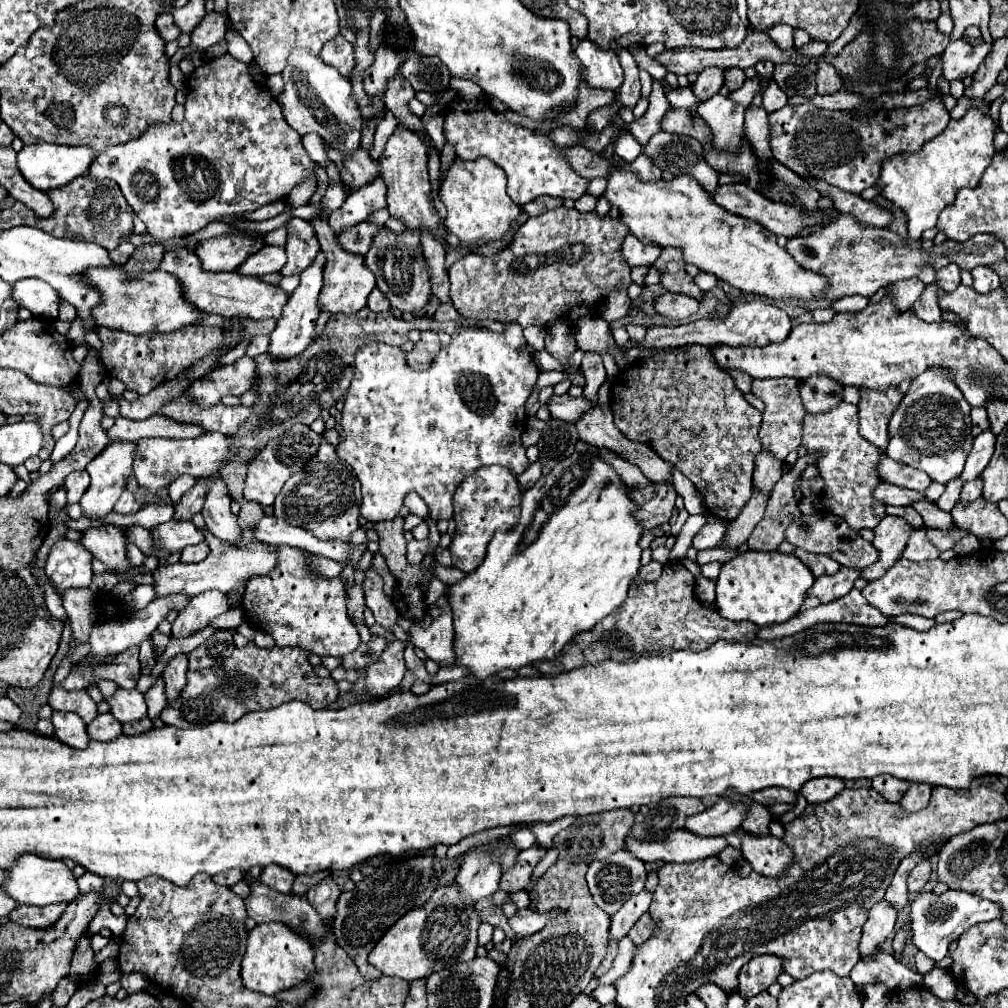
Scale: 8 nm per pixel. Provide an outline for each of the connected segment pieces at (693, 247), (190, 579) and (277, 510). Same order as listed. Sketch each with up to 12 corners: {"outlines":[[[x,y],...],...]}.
{"outlines":[[[614,164],[604,198],[632,236],[680,248],[744,294],[816,300],[826,278],[692,176]],[[204,534],[208,558],[166,564],[152,574],[156,598],[226,594],[242,580],[268,574],[274,546],[224,546]],[[334,446],[286,484],[274,516],[316,538],[358,530],[360,482]]]}

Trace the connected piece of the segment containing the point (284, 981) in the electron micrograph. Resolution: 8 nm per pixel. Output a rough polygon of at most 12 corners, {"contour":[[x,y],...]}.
{"contour":[[284,922],[248,932],[242,984],[260,994],[308,978],[310,942]]}

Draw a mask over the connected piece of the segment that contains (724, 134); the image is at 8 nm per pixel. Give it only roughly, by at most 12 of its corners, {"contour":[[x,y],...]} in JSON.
{"contour":[[716,94],[698,106],[716,148],[736,150],[746,106]]}

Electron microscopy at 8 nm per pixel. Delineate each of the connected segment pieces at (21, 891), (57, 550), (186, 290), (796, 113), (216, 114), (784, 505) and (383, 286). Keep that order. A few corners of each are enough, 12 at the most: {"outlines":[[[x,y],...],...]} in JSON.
{"outlines":[[[20,854],[2,890],[18,904],[72,902],[80,892],[60,860]],[[80,542],[50,548],[46,576],[60,596],[86,588],[92,554]],[[168,250],[184,300],[220,316],[280,318],[288,294],[238,272],[206,272],[194,250]],[[942,98],[768,114],[778,162],[860,194],[948,124]],[[230,54],[182,122],[112,146],[154,238],[284,200],[314,174],[280,104]],[[812,456],[796,460],[748,538],[750,550],[774,552],[798,516],[794,482]],[[382,226],[364,264],[400,312],[428,302],[416,230]]]}

